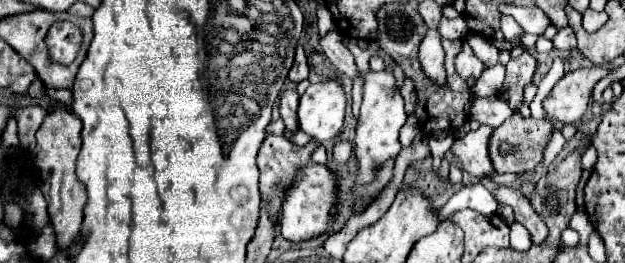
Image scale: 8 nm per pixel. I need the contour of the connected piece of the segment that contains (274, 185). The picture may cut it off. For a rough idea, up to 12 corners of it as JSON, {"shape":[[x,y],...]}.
{"shape":[[269,134],[259,150],[261,198],[277,224],[281,194],[319,142]]}

